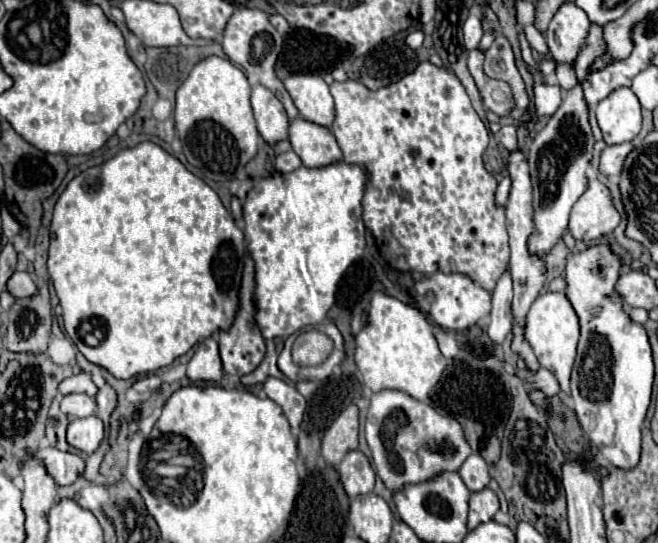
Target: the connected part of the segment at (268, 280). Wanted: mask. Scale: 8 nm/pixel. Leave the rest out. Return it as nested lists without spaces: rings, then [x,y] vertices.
[[[335,161],[325,167],[305,167],[291,173],[275,173],[255,181],[253,189],[243,201],[245,243],[255,263],[255,299],[257,299],[257,325],[265,339],[289,337],[305,327],[319,325],[331,305],[339,279],[347,267],[359,261],[365,253],[365,225],[361,199],[369,183],[369,173],[363,165]]]

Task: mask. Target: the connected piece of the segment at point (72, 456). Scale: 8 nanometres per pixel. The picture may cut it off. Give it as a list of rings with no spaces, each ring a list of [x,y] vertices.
[[[47,445],[47,447],[39,447],[37,451],[33,451],[33,455],[45,461],[45,465],[57,485],[71,485],[85,471],[85,459],[77,453],[59,451],[59,449]]]

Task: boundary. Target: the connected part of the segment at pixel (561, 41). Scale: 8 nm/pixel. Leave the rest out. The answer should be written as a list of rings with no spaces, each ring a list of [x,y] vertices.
[[[573,3],[559,7],[545,33],[551,57],[557,63],[573,65],[589,35],[589,19]]]

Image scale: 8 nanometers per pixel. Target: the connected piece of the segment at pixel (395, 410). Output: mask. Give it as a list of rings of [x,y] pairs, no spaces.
[[[397,391],[373,393],[365,437],[373,453],[375,471],[393,495],[407,485],[425,483],[443,473],[459,471],[463,461],[471,455],[463,429],[453,417],[439,415],[433,407],[413,401],[411,397],[405,397],[405,393]]]

